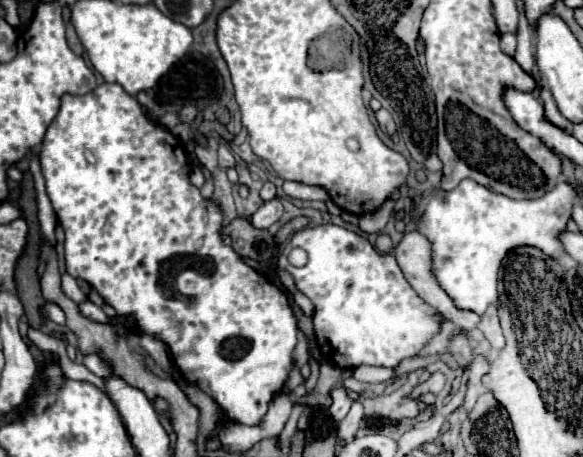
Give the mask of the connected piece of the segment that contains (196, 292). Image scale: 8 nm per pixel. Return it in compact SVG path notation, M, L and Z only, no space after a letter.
M100 84L96 90L84 96L72 96L64 94L62 106L58 116L52 120L48 126L48 132L42 142L42 152L40 152L40 166L42 174L46 180L46 194L54 206L54 212L58 216L58 222L62 224L66 232L66 268L68 274L74 278L86 280L90 286L96 288L100 298L116 310L118 316L130 318L134 328L140 330L140 334L154 336L156 340L164 342L170 348L170 354L176 362L178 368L186 368L194 374L194 380L198 386L208 388L208 396L220 406L224 418L236 422L236 424L246 424L246 426L258 426L272 402L272 398L282 390L290 370L294 368L292 364L292 352L296 346L296 334L298 334L298 320L296 314L288 302L286 292L270 282L262 272L250 268L232 248L230 236L222 234L222 224L224 224L224 214L222 206L214 200L206 200L200 194L200 188L192 186L190 182L190 172L188 172L188 162L184 154L184 146L178 138L174 138L166 128L156 122L152 122L142 106L136 102L134 96L130 96L120 84Z

